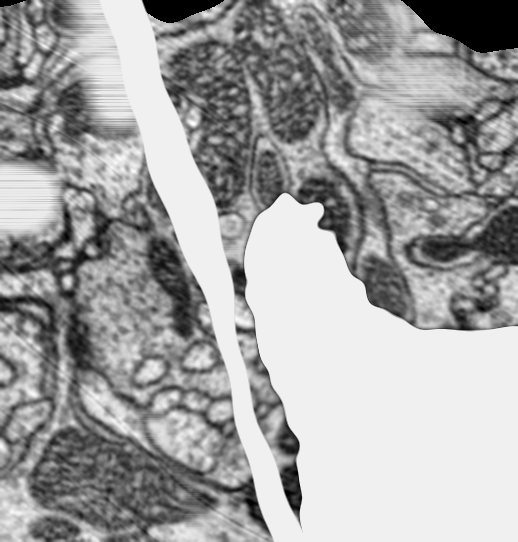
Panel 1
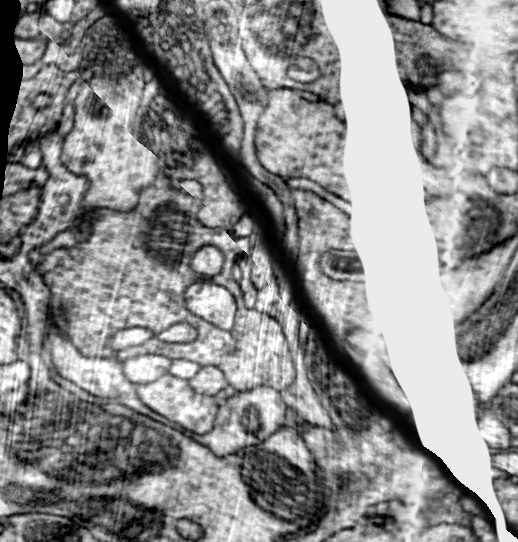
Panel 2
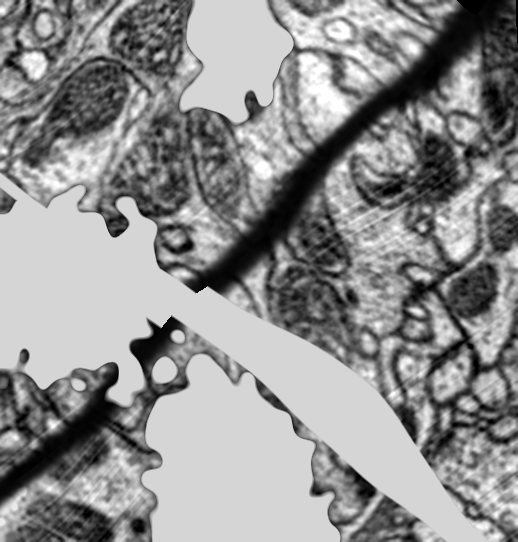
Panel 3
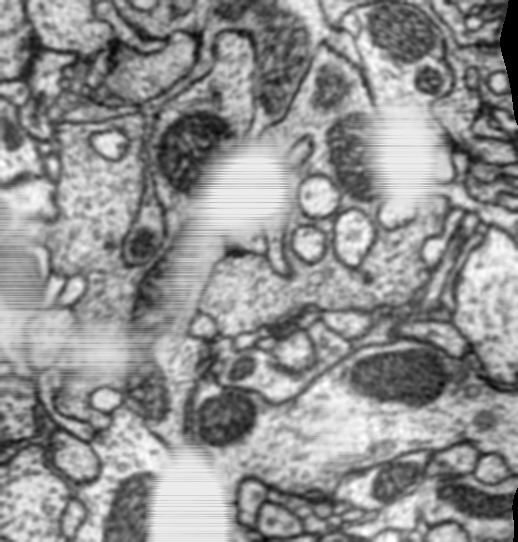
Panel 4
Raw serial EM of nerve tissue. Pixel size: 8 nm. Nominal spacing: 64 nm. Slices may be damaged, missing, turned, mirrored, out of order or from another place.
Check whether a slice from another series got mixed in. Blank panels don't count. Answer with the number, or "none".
none

